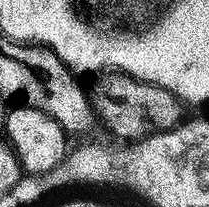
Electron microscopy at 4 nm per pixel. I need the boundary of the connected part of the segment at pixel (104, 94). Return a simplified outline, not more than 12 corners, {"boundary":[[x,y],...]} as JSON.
{"boundary":[[111,72],[92,89],[97,118],[118,137],[175,129],[172,91]]}

